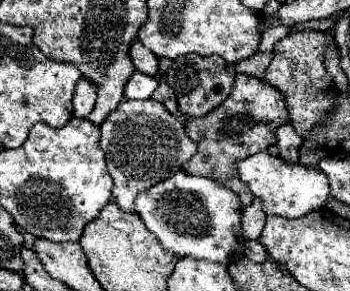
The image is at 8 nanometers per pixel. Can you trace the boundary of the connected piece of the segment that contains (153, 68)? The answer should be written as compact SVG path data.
M133 40L131 46L129 46L129 56L135 64L135 68L141 72L141 74L147 74L147 76L157 76L157 58L151 50L147 50L145 46L141 46L139 40Z

